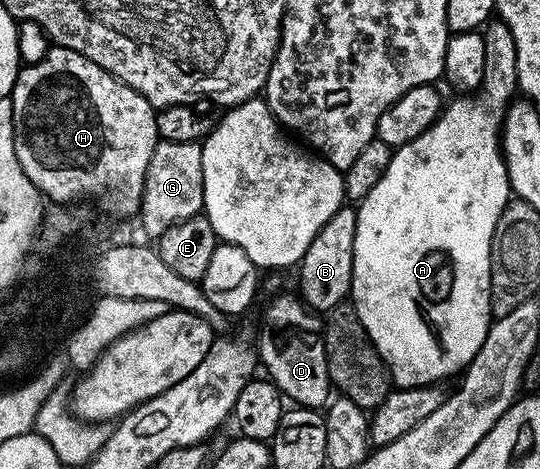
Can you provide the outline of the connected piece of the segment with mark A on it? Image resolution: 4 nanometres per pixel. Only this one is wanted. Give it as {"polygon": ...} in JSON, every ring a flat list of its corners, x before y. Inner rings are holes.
{"polygon":[[493,19,484,26,485,39,485,74,481,80,481,88,472,95,465,95,462,101,453,101,442,108,437,121,423,135,411,139,411,143,394,148,393,158,379,183,356,206,357,226,355,227,355,251,353,252,353,288,351,304,357,310,359,319,367,331,370,341,377,349,381,360,385,362,392,384,398,389,414,389,420,385,435,385,444,382,444,377,456,378,475,359,479,347,483,347,483,339,487,339,487,331,494,320,491,307,491,239,495,231,495,223,503,211,503,207,511,200,509,176,505,166,505,158,501,152,501,131,505,124,509,96,518,92,517,64,515,63,515,39,511,39,511,31,500,19]]}

